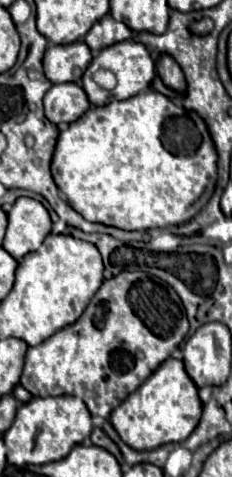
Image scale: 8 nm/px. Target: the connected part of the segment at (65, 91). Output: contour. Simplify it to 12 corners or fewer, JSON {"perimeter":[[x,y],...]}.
{"perimeter":[[56,83],[44,97],[52,123],[72,123],[90,101],[76,83]]}

